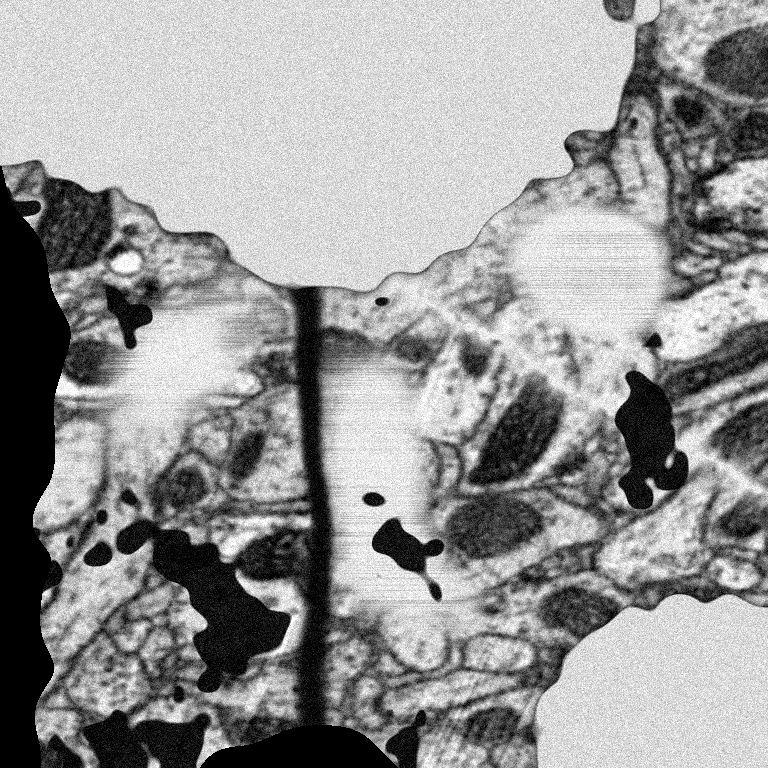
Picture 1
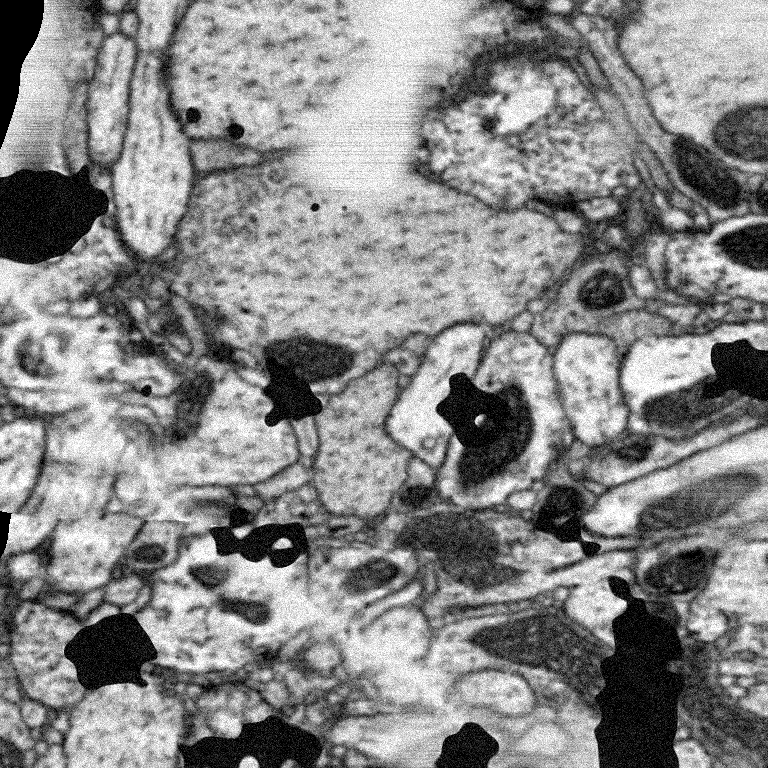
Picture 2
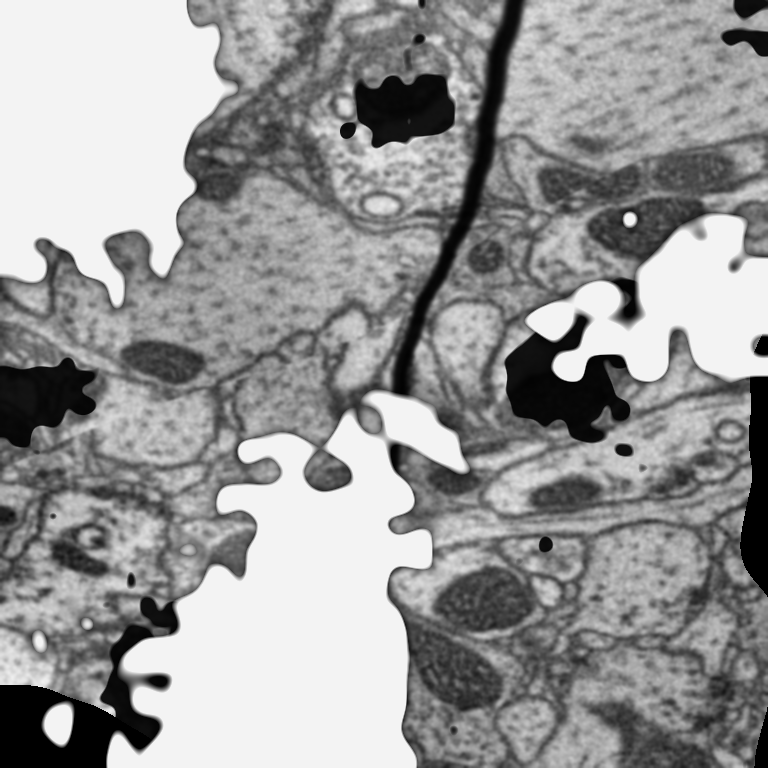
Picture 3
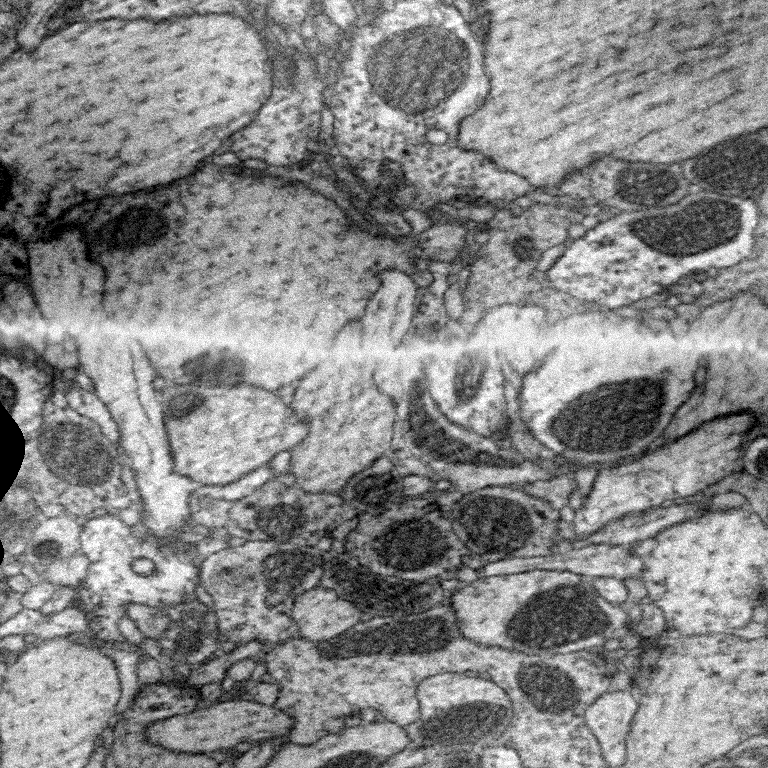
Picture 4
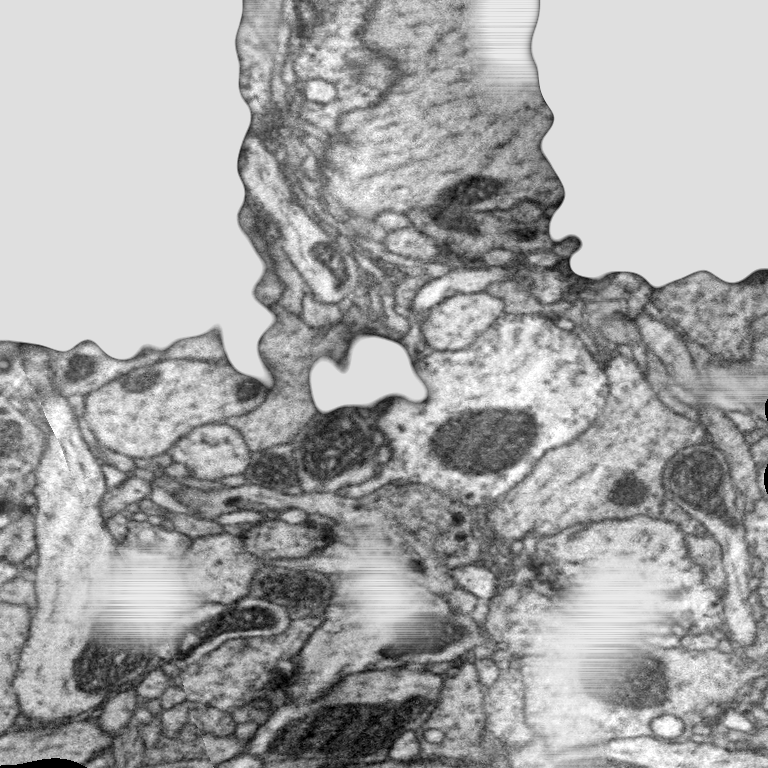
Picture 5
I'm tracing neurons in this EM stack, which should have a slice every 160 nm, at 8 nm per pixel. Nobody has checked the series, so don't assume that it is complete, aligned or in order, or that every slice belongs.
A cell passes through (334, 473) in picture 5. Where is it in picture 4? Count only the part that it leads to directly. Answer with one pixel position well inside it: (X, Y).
(426, 444)

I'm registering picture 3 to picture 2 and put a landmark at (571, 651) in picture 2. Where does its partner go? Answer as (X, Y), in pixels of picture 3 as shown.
(411, 623)

